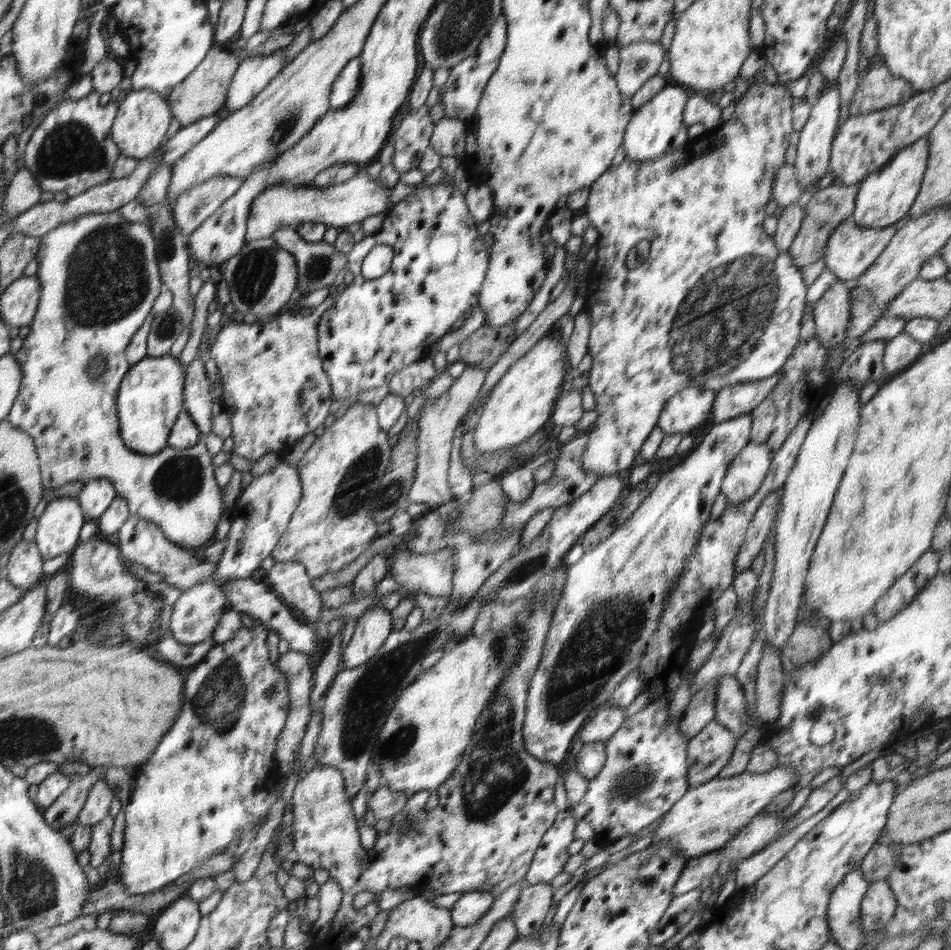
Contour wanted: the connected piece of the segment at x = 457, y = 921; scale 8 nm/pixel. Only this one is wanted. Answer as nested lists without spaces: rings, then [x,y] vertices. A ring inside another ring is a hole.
[[[466,891],[450,908],[452,923],[456,927],[477,924],[492,906],[494,897],[486,891]]]

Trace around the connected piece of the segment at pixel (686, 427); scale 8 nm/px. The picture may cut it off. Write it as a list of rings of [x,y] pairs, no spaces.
[[[690,385],[669,398],[660,413],[657,426],[665,434],[688,434],[704,423],[711,413],[716,391]]]

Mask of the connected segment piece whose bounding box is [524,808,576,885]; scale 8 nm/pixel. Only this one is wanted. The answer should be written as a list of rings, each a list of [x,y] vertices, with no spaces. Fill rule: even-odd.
[[[570,808],[559,812],[552,827],[541,838],[540,847],[530,864],[530,869],[525,874],[524,882],[531,885],[538,883],[550,884],[571,856],[568,847],[572,844],[574,837],[574,820]]]

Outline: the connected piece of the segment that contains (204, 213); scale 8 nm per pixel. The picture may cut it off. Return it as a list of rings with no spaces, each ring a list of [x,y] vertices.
[[[214,175],[211,179],[181,192],[175,198],[175,203],[172,206],[173,218],[175,223],[181,228],[181,234],[189,237],[202,222],[226,202],[229,196],[232,196],[240,188],[243,180],[244,178],[241,176]]]

